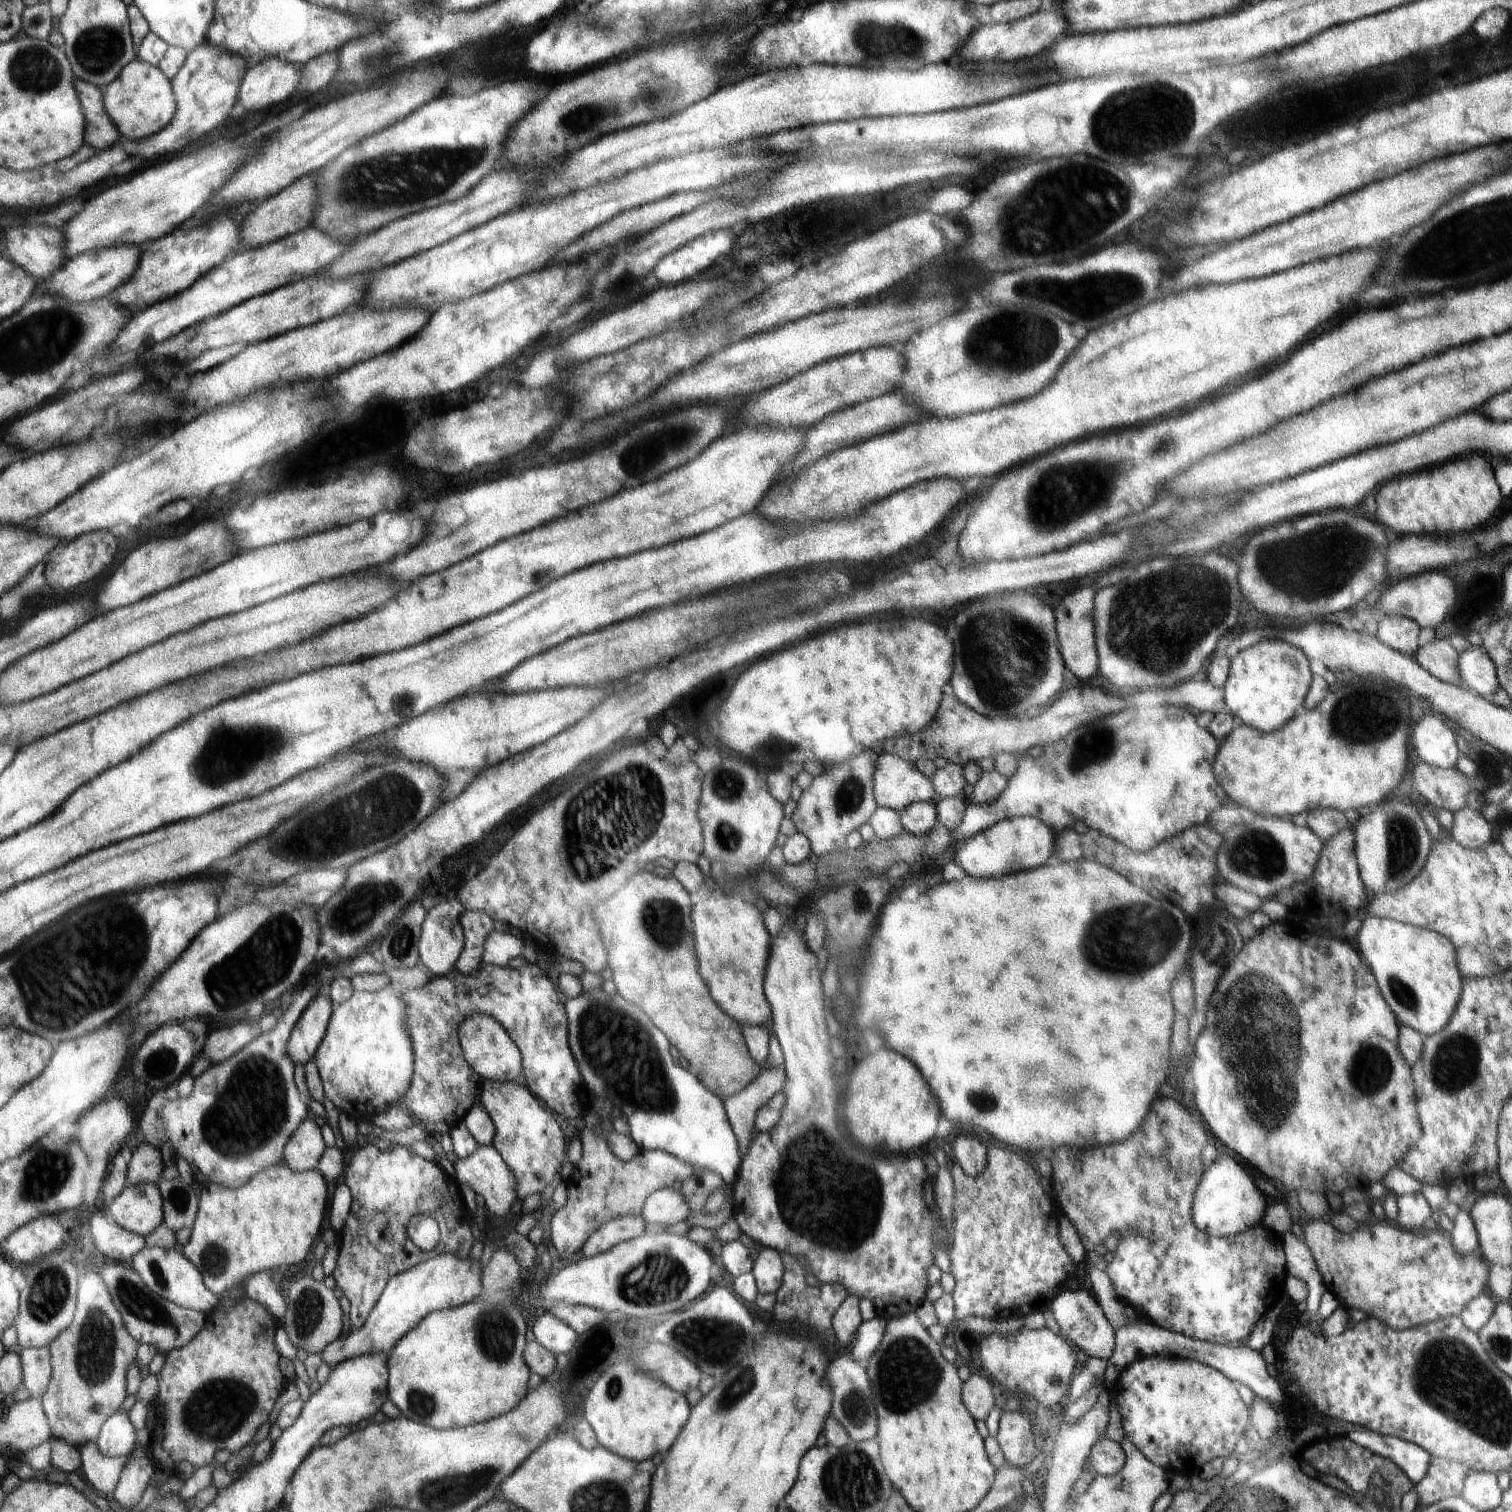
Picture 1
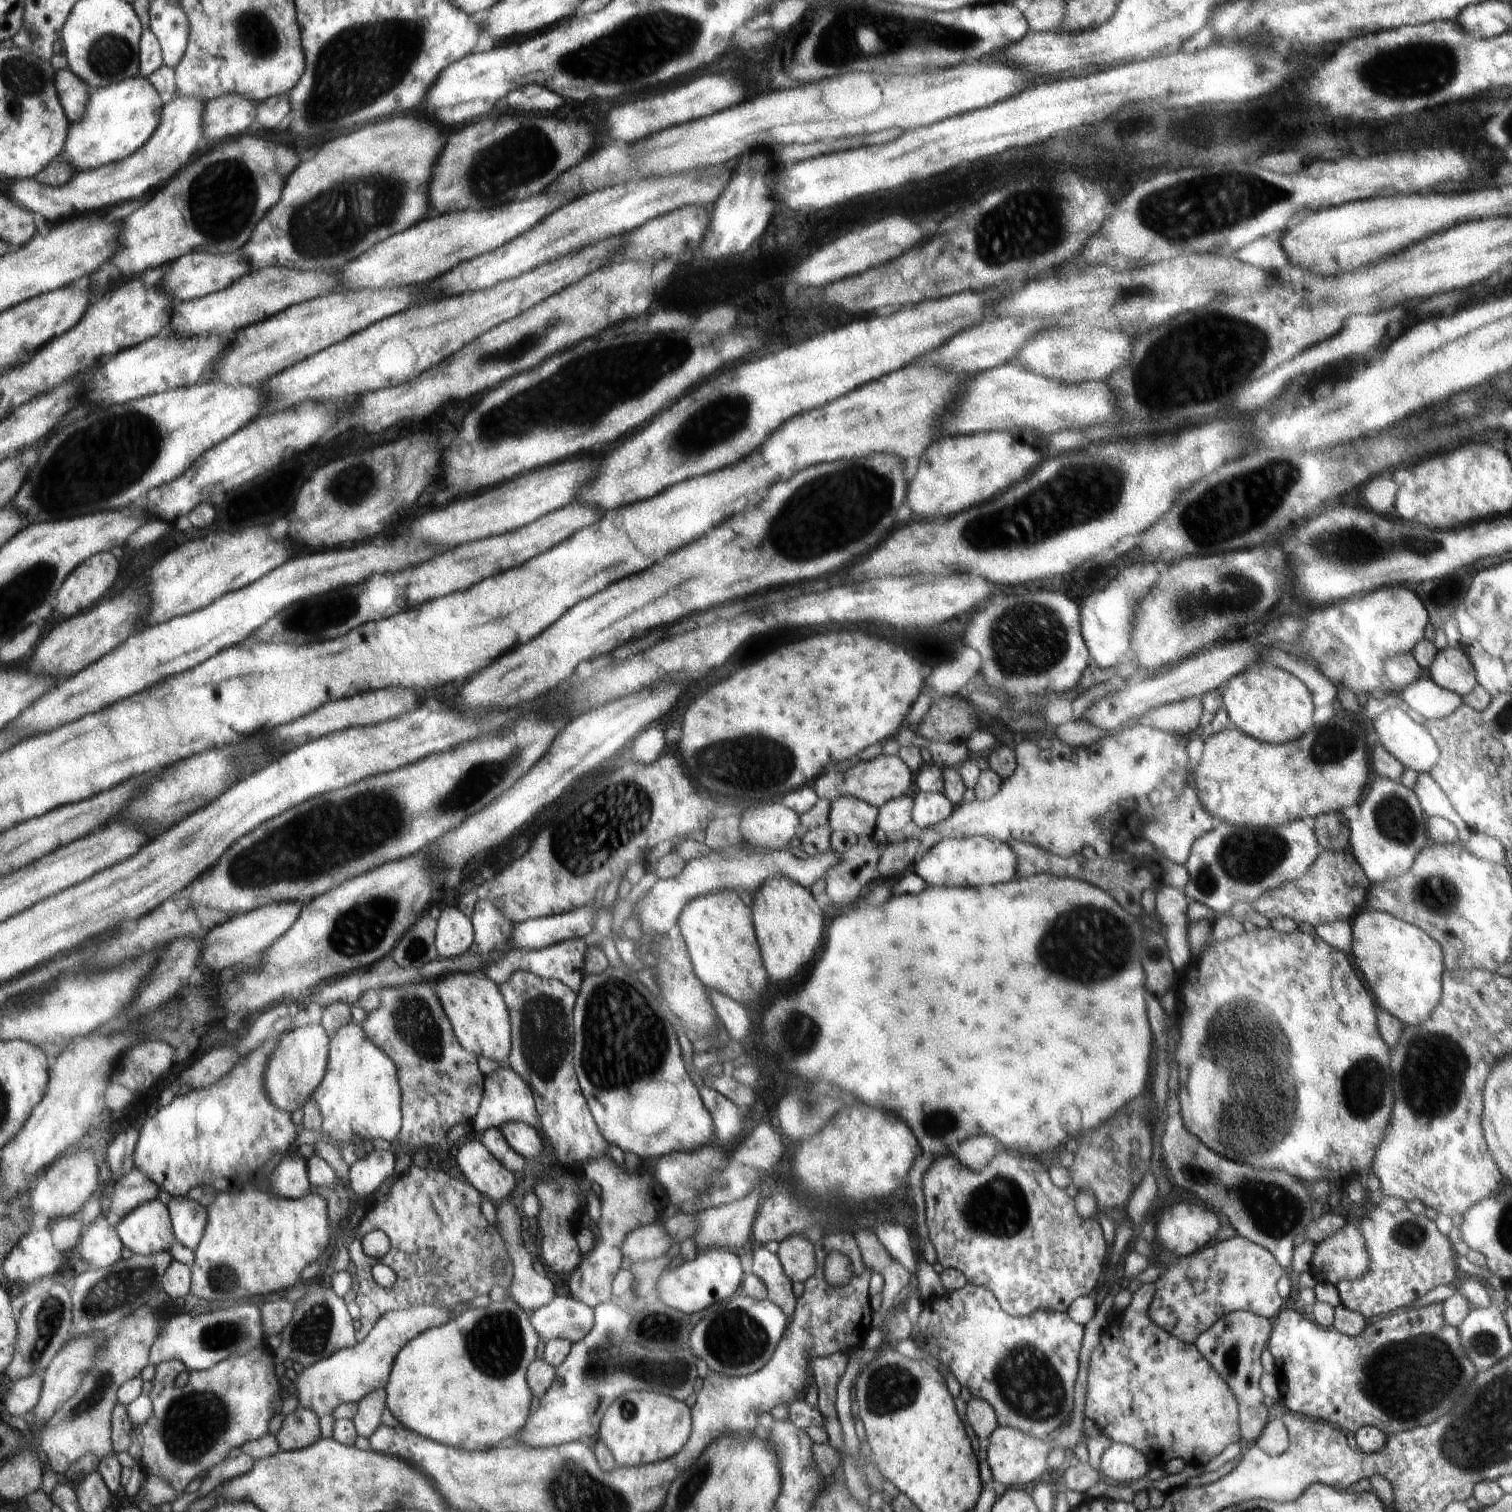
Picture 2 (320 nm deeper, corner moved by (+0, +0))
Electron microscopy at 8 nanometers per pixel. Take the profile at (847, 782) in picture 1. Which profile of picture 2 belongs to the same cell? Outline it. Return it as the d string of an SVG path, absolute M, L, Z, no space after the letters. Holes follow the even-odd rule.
M842 797L831 801L829 825L833 830L863 835L877 824L880 810L854 797Z

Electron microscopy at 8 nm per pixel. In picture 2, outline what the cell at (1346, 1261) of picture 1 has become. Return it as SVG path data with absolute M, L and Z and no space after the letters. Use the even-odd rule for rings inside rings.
M1348 1224L1314 1245L1311 1264L1324 1280L1335 1285L1340 1281L1360 1280L1368 1272L1368 1252L1364 1248L1364 1238L1358 1226Z

